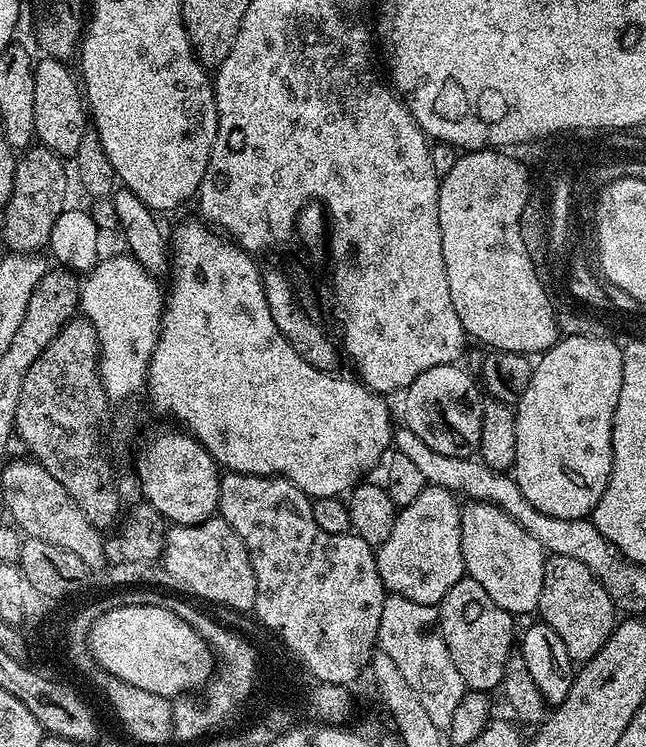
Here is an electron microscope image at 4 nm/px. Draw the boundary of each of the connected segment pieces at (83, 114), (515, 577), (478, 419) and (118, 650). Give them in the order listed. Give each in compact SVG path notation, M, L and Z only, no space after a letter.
M45 55L35 61L34 70L34 130L36 140L43 147L62 158L75 157L84 133L89 131L90 116L86 111L86 97L77 77L63 59Z
M480 501L467 503L460 514L462 552L467 575L478 582L502 610L535 613L542 598L544 547L498 506Z
M459 363L443 364L418 374L418 378L414 378L412 385L403 389L402 392L402 397L404 396L404 420L402 420L402 424L403 427L414 430L414 434L418 434L418 438L422 438L422 442L426 442L426 446L430 446L430 450L438 450L438 454L471 457L480 446L484 406L482 392L474 376L474 381L472 381L471 374L463 372L460 367Z
M122 605L120 608L112 609L102 614L88 631L88 642L89 653L92 659L100 665L103 671L114 674L118 678L122 678L122 682L130 682L130 686L142 686L142 690L150 690L150 694L176 698L181 694L191 693L193 690L200 690L208 683L208 680L213 674L214 655L212 649L209 648L208 644L199 636L198 630L192 629L178 614L164 609L160 605Z

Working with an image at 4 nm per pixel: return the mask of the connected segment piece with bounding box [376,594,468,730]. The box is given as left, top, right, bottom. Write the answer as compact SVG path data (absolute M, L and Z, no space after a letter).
M388 594L384 598L376 642L379 651L390 656L399 673L406 678L407 685L416 692L430 722L438 729L446 730L468 689L462 674L458 674L454 661L450 659L450 650L446 650L439 623L437 605L410 602L410 598Z

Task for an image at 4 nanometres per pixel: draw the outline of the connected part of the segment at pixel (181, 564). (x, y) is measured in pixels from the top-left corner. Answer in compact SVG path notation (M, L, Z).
M213 518L201 524L169 527L164 537L163 564L186 591L236 612L252 612L256 593L254 570L242 538L224 520Z

